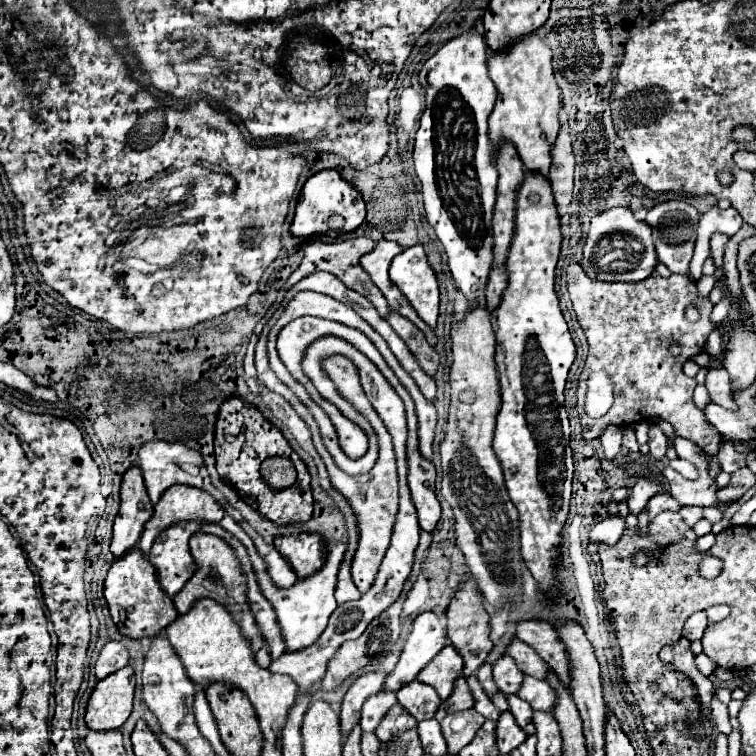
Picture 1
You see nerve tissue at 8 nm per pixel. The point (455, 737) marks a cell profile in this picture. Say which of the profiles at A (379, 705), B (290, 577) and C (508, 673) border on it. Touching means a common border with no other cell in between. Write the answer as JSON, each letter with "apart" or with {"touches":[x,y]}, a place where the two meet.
{"A":"apart","B":"apart","C":"apart"}

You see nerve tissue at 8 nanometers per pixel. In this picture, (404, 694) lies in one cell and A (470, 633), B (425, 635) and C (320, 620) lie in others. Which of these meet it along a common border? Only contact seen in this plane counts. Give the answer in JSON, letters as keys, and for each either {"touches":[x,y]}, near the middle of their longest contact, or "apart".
{"A":"apart","B":{"touches":[405,684]},"C":"apart"}

